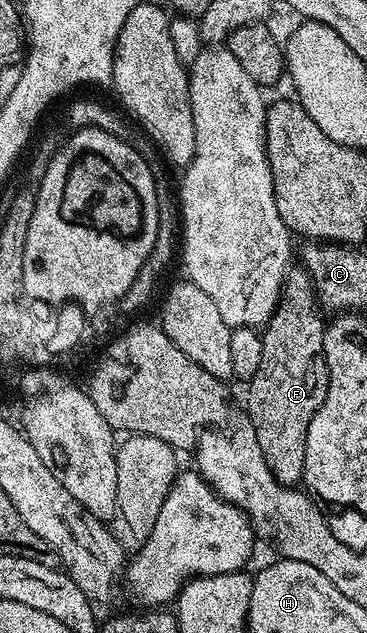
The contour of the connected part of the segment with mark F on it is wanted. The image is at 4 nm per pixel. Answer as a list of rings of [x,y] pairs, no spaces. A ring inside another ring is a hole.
[[[301,266],[290,267],[285,274],[285,287],[281,289],[281,301],[277,303],[277,309],[274,310],[272,318],[269,319],[268,324],[264,325],[263,331],[260,333],[262,357],[259,358],[259,370],[255,370],[255,374],[247,382],[247,388],[249,388],[249,413],[247,413],[247,419],[255,430],[255,438],[259,438],[259,450],[263,450],[263,458],[267,458],[267,466],[271,470],[271,474],[275,474],[275,478],[280,484],[297,486],[302,483],[305,475],[305,455],[307,454],[307,430],[311,426],[311,418],[315,418],[319,406],[323,406],[323,398],[327,398],[329,367],[325,361],[325,351],[323,350],[326,321],[324,319],[321,320],[321,315],[323,315],[323,312],[319,307],[317,293],[313,291],[313,280],[310,278],[309,273]]]

